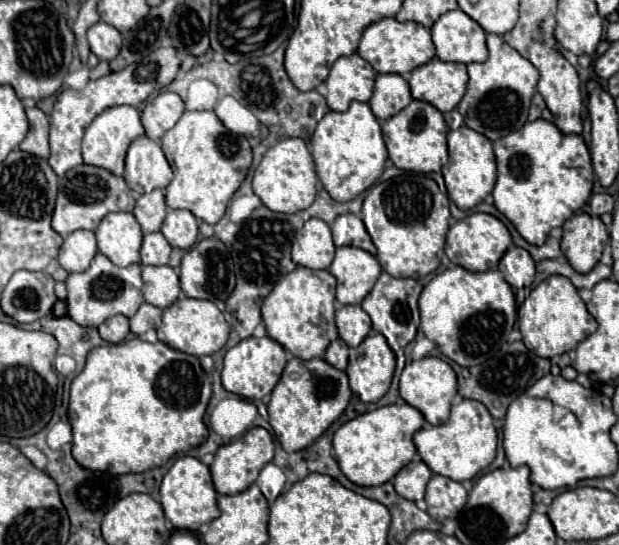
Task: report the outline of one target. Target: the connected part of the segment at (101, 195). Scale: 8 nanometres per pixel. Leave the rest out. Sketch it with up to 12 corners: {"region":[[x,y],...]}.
{"region":[[80,165],[58,181],[52,229],[96,229],[132,211],[122,177]]}

